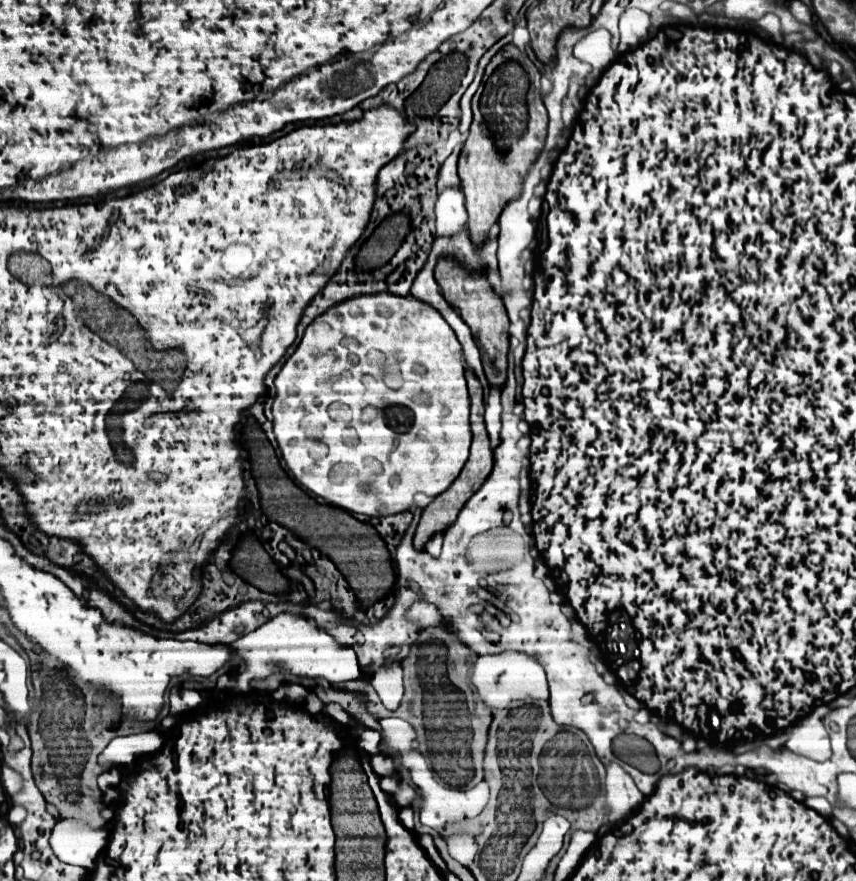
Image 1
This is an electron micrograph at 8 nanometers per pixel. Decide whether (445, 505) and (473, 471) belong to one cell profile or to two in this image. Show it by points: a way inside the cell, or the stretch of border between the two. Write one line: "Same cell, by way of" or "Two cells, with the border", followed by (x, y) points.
Same cell, by way of (460, 491)

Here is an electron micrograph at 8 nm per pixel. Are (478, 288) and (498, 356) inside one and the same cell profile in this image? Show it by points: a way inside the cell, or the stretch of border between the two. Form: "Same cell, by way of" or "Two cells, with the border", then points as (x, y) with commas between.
Same cell, by way of (500, 353)

